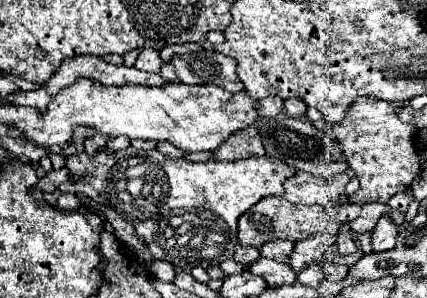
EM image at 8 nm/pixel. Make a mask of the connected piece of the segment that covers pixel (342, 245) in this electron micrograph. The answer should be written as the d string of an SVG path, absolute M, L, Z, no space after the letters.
M348 224L340 226L340 234L338 234L338 242L336 244L338 244L340 254L352 254L352 252L356 252L356 244L354 244L354 238L352 238L352 232L350 232Z

